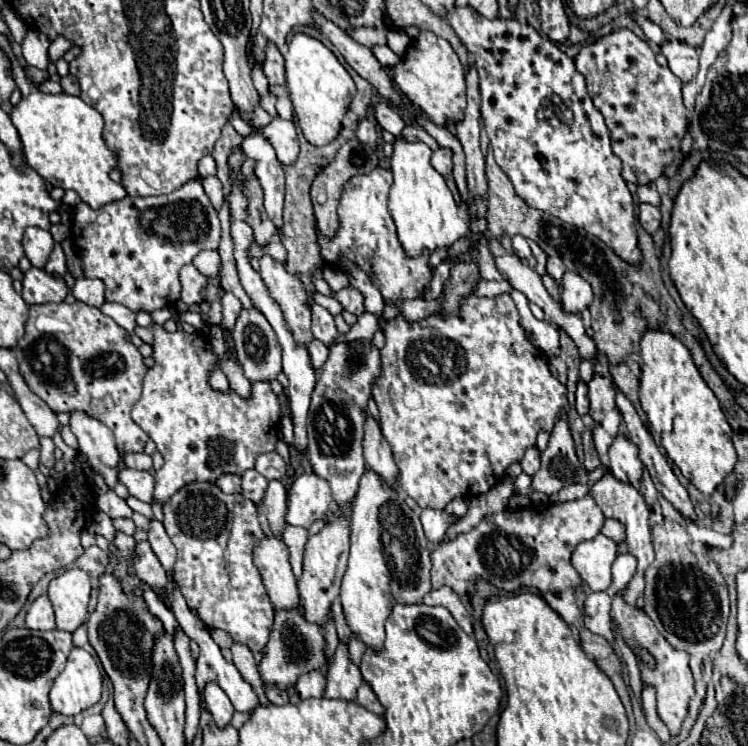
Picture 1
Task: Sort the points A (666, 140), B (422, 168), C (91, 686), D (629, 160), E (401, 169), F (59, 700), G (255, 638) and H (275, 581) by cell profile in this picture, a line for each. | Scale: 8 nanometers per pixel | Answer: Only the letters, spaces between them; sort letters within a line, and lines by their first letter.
A D
B E
C F
G
H

